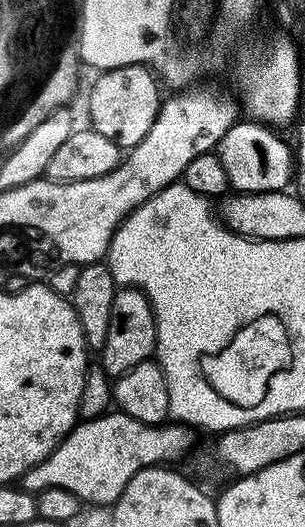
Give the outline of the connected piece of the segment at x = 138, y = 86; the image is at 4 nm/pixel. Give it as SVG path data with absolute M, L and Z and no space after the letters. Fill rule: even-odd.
M123 66L105 70L99 75L90 97L90 120L92 129L102 132L121 148L136 146L150 132L162 105L158 78L149 67ZM156 82L157 86L156 87Z

